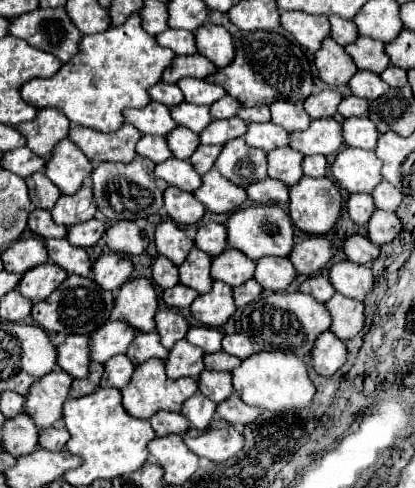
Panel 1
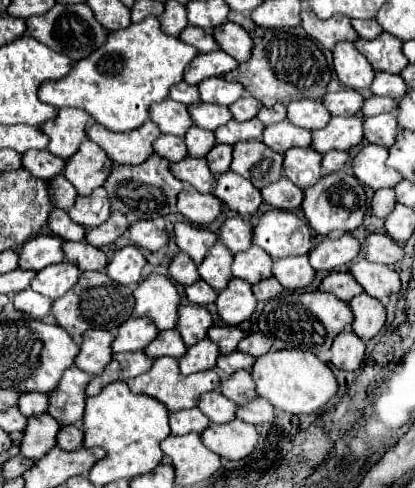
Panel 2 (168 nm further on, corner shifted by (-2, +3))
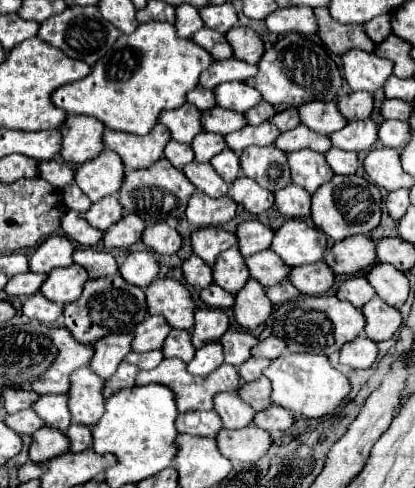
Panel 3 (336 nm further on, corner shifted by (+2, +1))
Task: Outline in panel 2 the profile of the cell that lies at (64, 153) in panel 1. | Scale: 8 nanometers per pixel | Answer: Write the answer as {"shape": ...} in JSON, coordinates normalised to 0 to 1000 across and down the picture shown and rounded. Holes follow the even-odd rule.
{"shape":[[[210,285],[210,293],[200,293],[200,301],[161,330],[152,359],[181,379],[190,400],[219,400],[224,387],[258,371],[272,338],[277,334],[243,301]]]}

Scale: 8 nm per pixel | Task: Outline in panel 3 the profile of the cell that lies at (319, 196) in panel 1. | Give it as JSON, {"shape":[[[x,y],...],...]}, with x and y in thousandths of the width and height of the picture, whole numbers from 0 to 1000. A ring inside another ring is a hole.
{"shape":[[[870,355],[807,359],[798,371],[788,371],[788,379],[773,379],[749,400],[749,449],[764,469],[807,494],[841,482],[889,482],[889,473],[918,453],[913,383],[889,375]]]}

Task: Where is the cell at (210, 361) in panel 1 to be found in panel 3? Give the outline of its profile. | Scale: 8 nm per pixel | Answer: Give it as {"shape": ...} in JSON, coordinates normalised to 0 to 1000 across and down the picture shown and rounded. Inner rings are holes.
{"shape":[[[605,732],[600,740],[590,740],[590,748],[576,748],[576,773],[586,773],[586,781],[610,781],[619,777],[634,756],[648,748],[648,736],[629,736],[629,732]]]}

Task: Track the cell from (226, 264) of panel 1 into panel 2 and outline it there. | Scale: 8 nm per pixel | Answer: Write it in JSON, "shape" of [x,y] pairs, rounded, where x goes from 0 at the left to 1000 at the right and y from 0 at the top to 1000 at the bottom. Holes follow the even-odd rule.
{"shape":[[[610,502],[600,514],[571,518],[561,531],[561,568],[576,572],[600,572],[600,580],[624,580],[634,572],[658,568],[653,559],[658,531],[619,502]]]}

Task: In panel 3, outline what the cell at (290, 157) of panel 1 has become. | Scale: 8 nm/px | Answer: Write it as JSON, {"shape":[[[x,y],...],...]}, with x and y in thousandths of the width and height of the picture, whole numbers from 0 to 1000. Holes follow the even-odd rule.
{"shape":[[[749,305],[706,309],[692,318],[692,326],[696,326],[696,346],[701,346],[701,371],[711,379],[725,379],[745,395],[754,395],[764,383],[798,371],[802,363],[802,350],[788,338],[783,322]]]}

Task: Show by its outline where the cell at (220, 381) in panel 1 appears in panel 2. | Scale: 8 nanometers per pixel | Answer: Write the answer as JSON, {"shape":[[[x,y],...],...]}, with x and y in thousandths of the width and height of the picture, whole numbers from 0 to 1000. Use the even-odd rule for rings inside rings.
{"shape":[[[576,760],[576,768],[537,773],[537,789],[528,793],[528,801],[576,830],[595,830],[600,822],[624,814],[605,760]]]}

